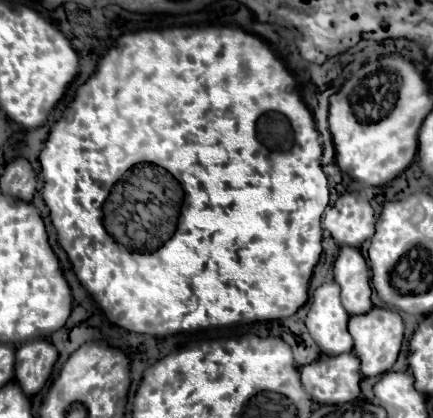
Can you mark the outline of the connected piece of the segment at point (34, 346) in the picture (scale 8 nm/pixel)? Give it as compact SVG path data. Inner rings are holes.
M46 340L28 342L16 350L16 382L22 386L22 392L36 396L48 382L56 360L58 352Z

